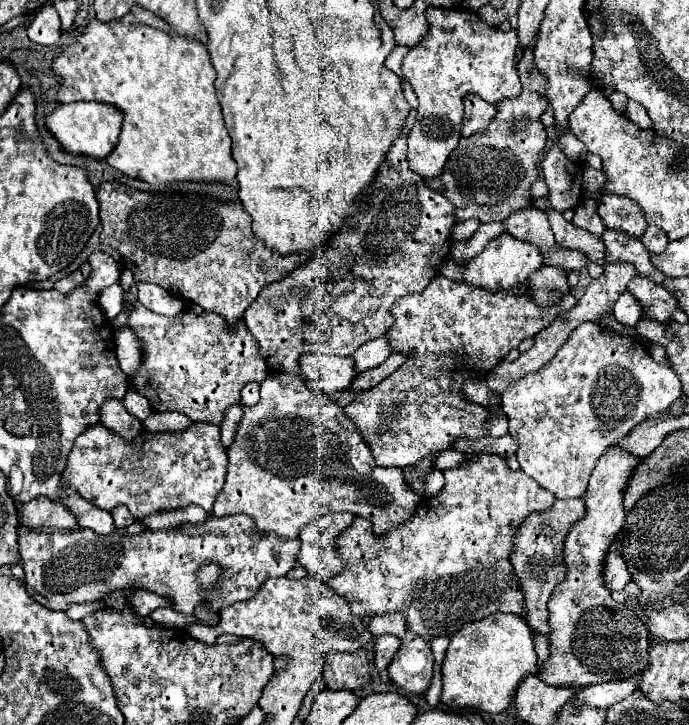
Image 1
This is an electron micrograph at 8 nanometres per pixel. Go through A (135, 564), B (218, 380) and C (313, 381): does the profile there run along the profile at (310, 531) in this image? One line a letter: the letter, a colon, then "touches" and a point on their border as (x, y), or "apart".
A: touches (298, 551)
B: apart
C: apart

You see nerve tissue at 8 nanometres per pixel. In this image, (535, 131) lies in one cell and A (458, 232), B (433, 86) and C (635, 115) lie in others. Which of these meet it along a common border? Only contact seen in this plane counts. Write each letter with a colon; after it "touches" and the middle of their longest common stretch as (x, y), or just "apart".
A: touches (469, 219)
B: touches (521, 89)
C: apart

